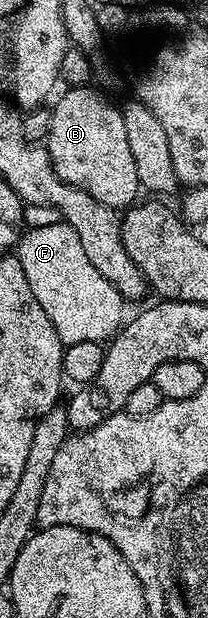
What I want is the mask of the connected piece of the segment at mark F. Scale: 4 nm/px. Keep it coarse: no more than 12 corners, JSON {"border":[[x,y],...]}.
{"border":[[68,223],[27,229],[16,253],[63,347],[102,344],[122,294]]}

